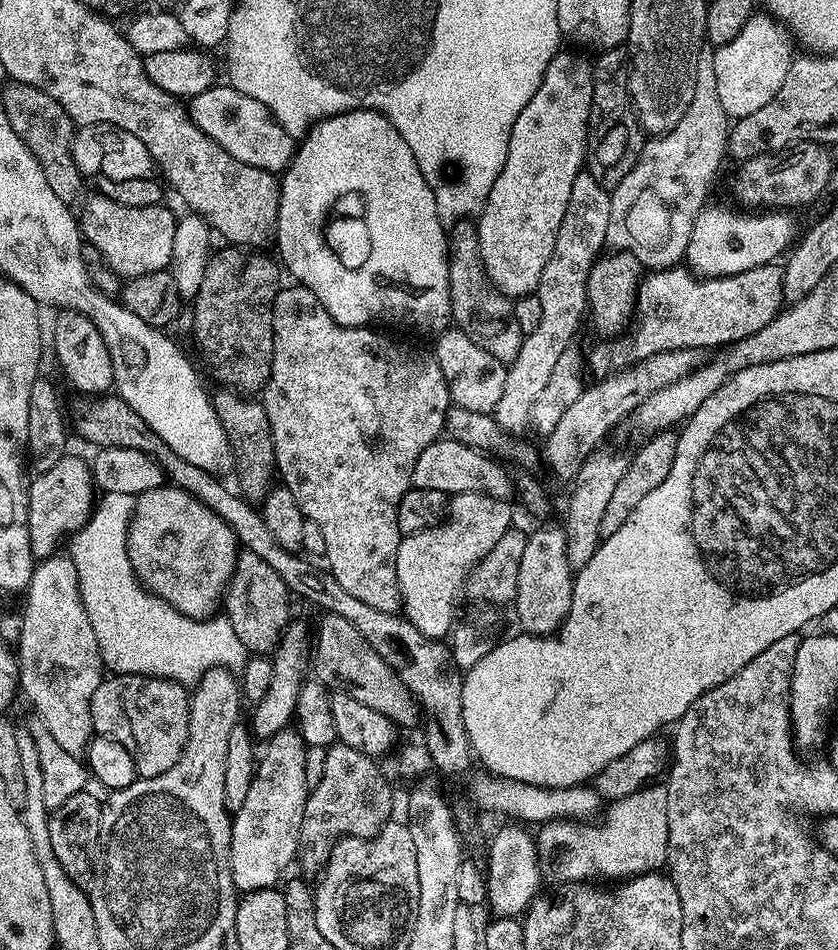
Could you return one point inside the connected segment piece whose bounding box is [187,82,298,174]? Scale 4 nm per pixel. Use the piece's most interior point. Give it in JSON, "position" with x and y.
{"position":[243,127]}

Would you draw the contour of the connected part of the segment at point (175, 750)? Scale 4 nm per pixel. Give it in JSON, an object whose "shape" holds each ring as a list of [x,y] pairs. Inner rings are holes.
{"shape":[[[112,674],[101,681],[90,702],[92,731],[130,750],[137,777],[154,778],[170,770],[186,746],[190,730],[189,699],[189,689],[173,680]]]}

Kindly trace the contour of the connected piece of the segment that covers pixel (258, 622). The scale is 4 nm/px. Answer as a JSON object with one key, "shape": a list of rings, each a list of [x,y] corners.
{"shape":[[[247,550],[241,551],[236,558],[232,577],[224,590],[222,608],[225,608],[226,619],[234,626],[234,634],[238,634],[238,642],[252,654],[268,654],[277,647],[282,631],[289,623],[288,588],[278,578],[271,566],[266,566],[258,554]]]}

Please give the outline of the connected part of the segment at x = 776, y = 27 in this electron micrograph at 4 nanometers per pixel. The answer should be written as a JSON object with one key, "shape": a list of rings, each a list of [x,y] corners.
{"shape":[[[753,14],[746,26],[738,30],[736,37],[719,45],[714,54],[714,78],[718,78],[718,98],[722,101],[722,110],[726,110],[730,118],[754,114],[754,110],[766,106],[766,102],[770,102],[770,98],[774,98],[774,94],[782,90],[782,82],[786,82],[786,70],[790,70],[794,59],[793,41],[787,27],[775,16],[763,15]]]}

